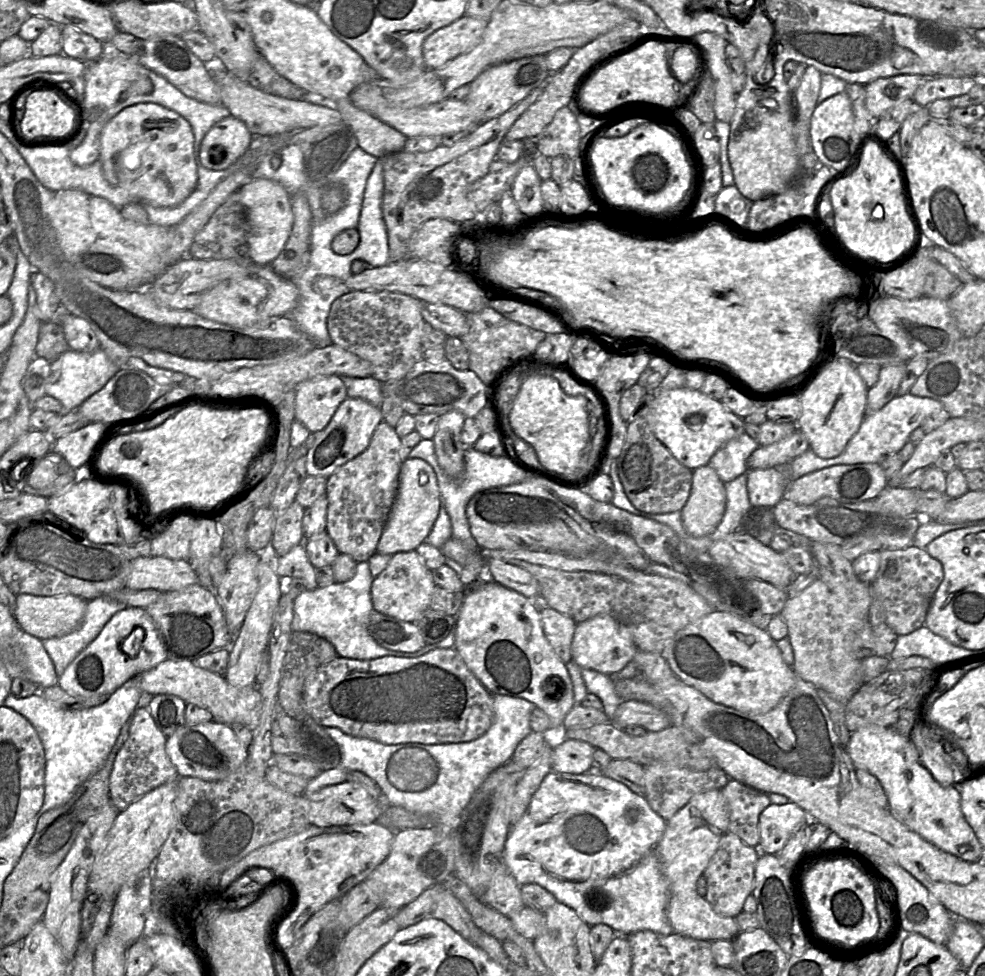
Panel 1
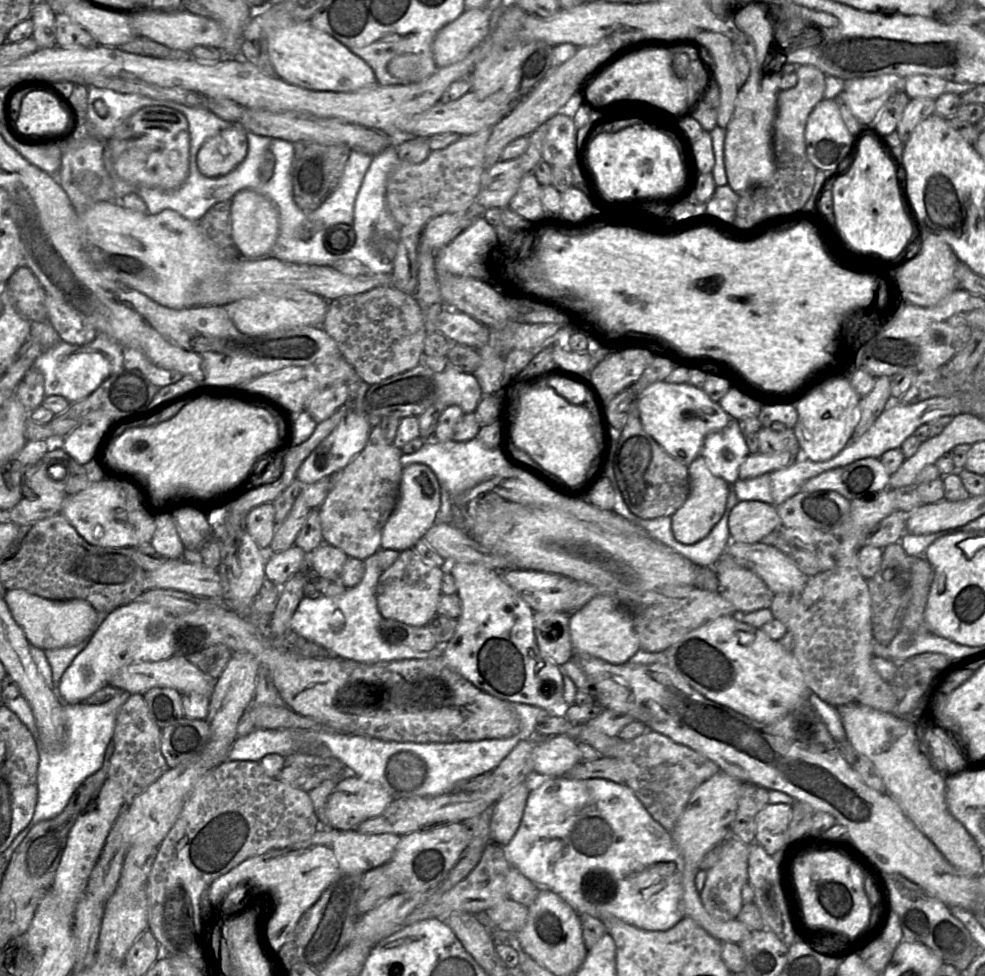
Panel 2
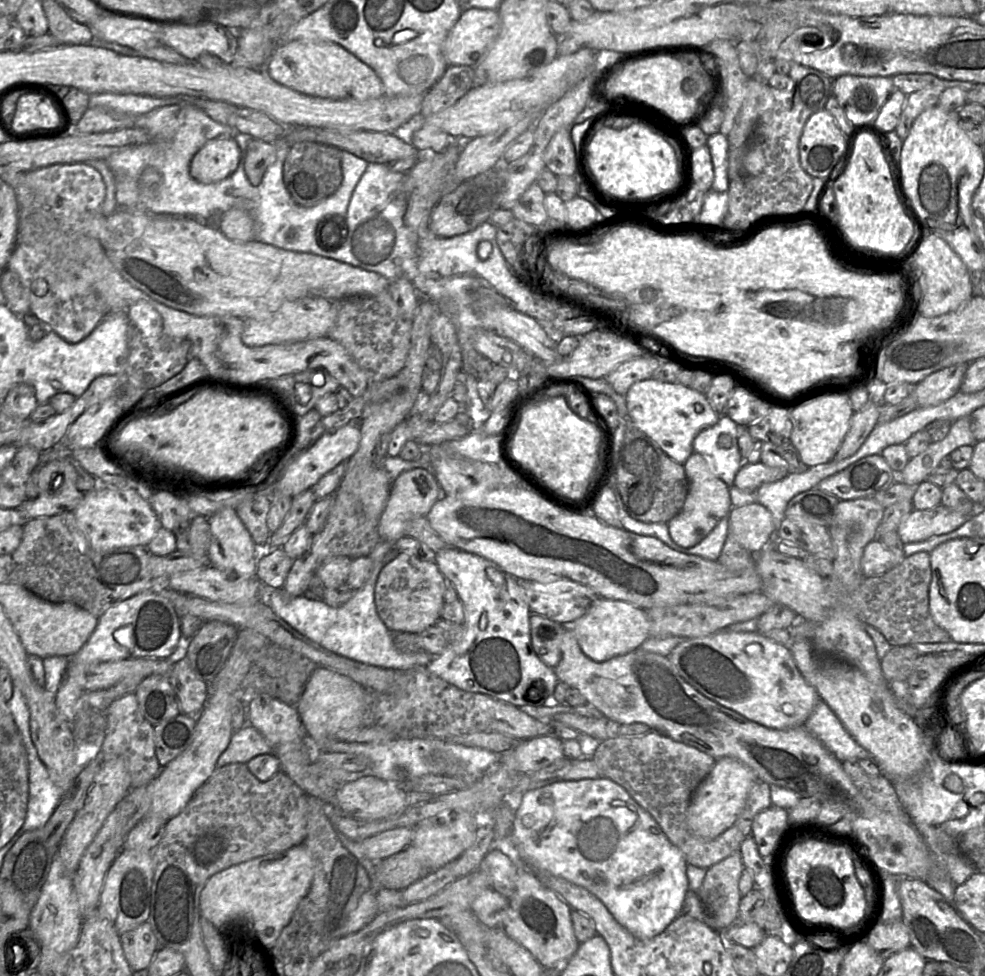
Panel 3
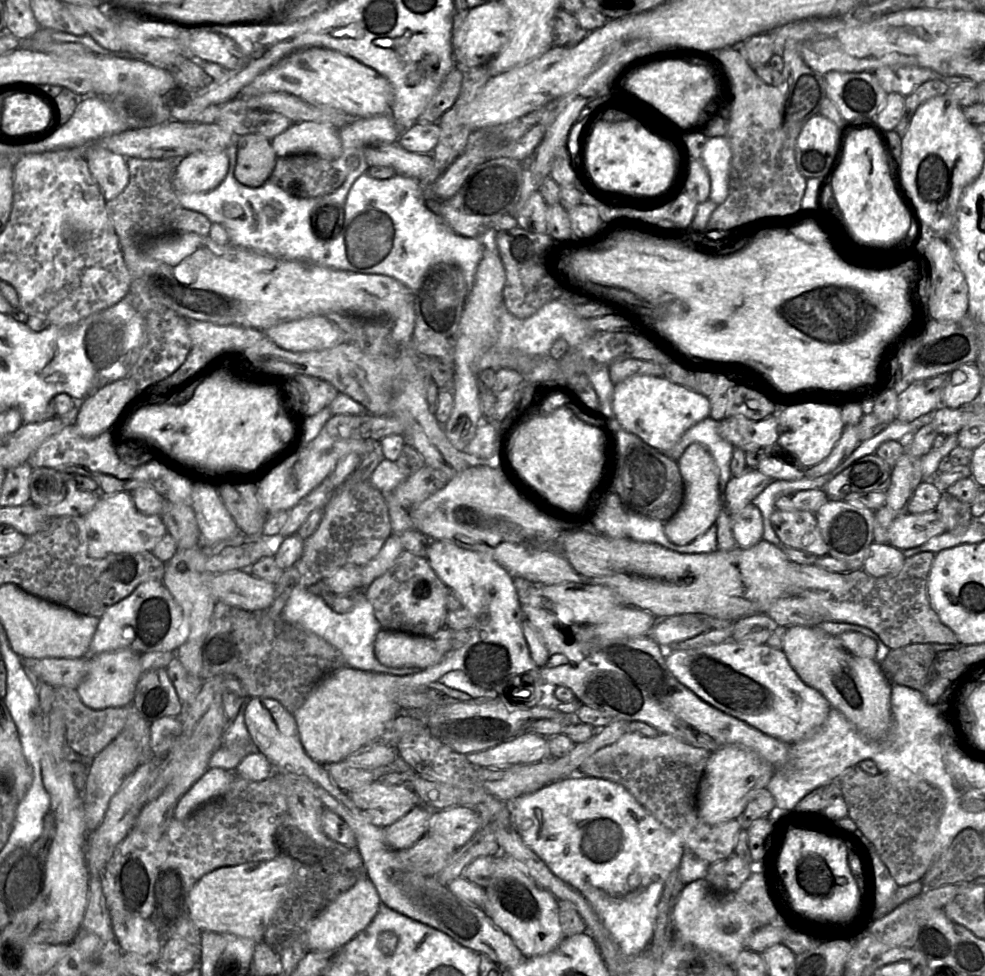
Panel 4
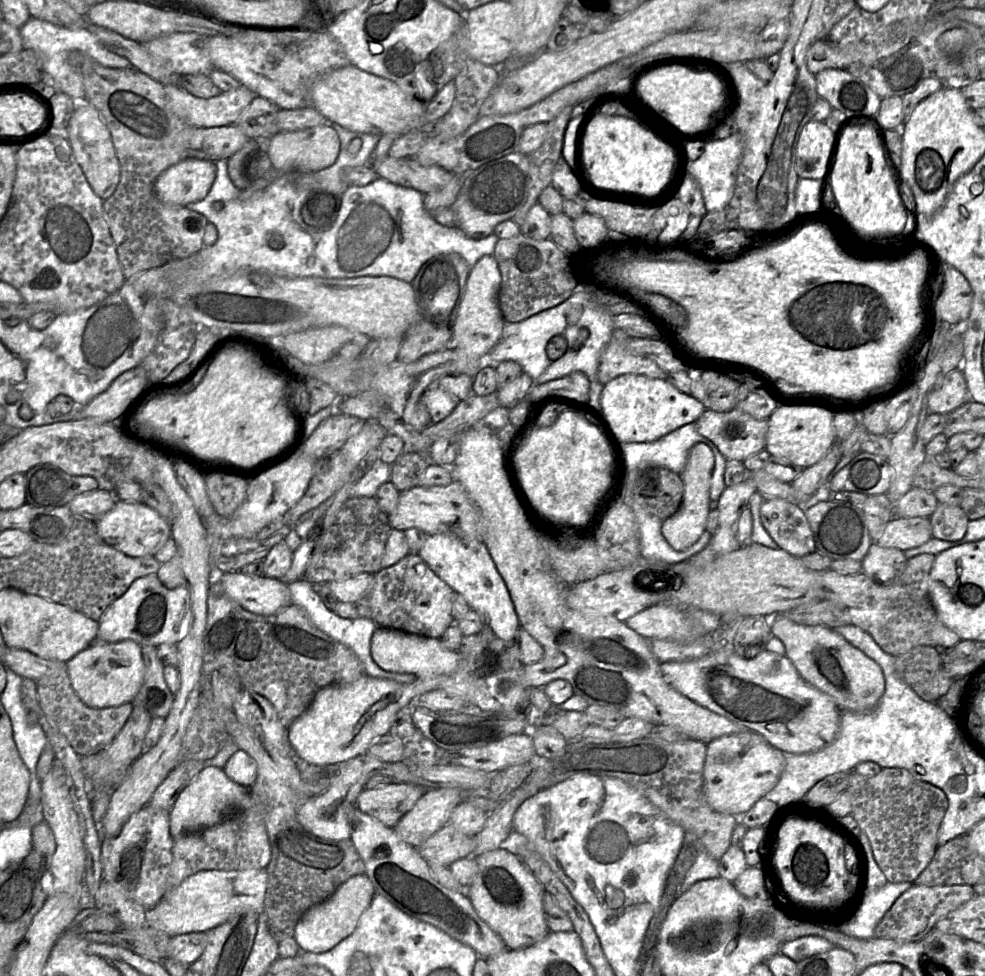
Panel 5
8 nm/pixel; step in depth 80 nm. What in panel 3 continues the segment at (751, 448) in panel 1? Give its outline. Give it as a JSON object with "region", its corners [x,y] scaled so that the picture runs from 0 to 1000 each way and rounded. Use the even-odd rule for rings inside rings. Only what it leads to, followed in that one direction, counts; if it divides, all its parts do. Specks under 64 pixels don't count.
{"region":[[[732,425],[723,436],[711,442],[704,452],[705,463],[717,468],[722,483],[742,499],[755,472],[749,457],[749,434]]]}

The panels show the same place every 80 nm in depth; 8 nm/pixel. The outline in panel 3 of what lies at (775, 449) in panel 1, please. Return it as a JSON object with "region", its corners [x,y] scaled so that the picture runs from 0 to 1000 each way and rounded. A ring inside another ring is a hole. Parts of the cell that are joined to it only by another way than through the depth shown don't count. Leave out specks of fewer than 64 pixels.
{"region":[[[755,472],[747,485],[744,497],[755,503],[768,503],[774,496],[792,492],[799,486],[798,480],[781,478],[772,472],[769,474]]]}

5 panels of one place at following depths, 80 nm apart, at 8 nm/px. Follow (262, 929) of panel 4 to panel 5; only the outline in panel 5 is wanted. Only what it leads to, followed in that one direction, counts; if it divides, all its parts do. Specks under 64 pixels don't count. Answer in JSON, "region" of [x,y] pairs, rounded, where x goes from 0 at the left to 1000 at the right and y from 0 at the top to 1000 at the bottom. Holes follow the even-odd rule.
{"region":[[[269,889],[200,893],[170,913],[157,929],[148,932],[149,950],[176,960],[192,955],[209,955],[239,936],[258,934],[263,938],[270,932],[272,908]]]}

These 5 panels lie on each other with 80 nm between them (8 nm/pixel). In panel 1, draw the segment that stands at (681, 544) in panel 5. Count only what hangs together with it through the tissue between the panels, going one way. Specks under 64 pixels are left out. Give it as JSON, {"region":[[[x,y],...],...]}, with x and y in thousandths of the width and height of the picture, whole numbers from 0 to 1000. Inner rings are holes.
{"region":[[[720,476],[703,483],[701,507],[691,522],[696,545],[704,550],[721,547],[733,533],[737,522],[736,495]]]}

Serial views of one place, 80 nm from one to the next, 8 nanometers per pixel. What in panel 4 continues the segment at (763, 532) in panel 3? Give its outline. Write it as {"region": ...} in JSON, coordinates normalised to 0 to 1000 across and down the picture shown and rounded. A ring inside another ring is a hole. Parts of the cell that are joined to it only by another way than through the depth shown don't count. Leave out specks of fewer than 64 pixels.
{"region":[[[763,514],[742,529],[743,546],[749,559],[760,561],[774,553],[775,530]]]}

